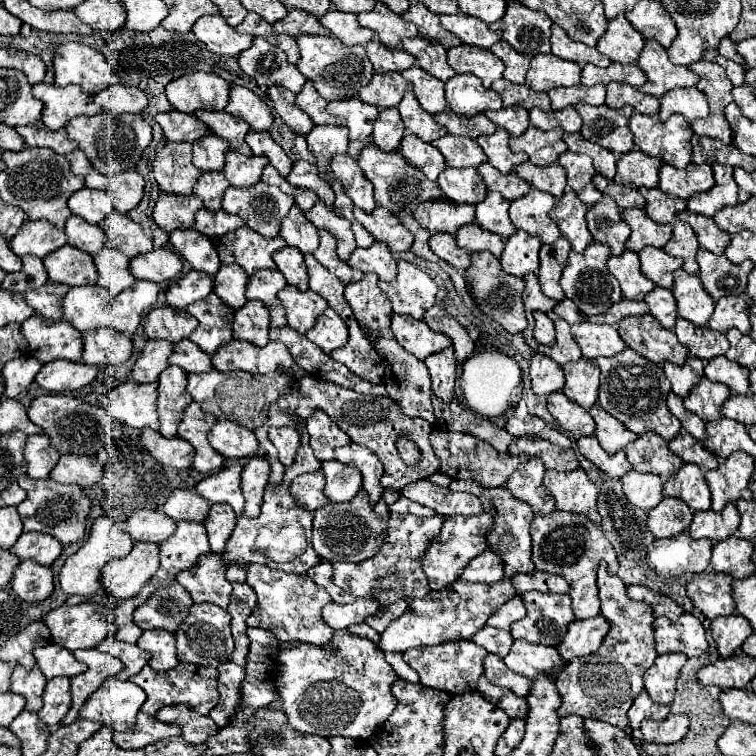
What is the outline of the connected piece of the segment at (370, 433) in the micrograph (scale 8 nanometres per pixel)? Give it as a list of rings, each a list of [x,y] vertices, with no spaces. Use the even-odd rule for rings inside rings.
[[[307,375],[303,379],[297,381],[297,385],[293,387],[291,395],[283,397],[279,403],[277,403],[277,409],[273,409],[273,417],[269,417],[267,425],[271,426],[283,426],[289,425],[295,427],[291,419],[291,413],[295,411],[297,415],[307,419],[311,411],[315,409],[323,409],[349,437],[351,441],[371,449],[379,461],[383,463],[385,467],[385,473],[381,477],[381,485],[385,489],[393,489],[393,491],[401,491],[407,483],[411,481],[419,481],[419,479],[427,479],[429,475],[437,473],[439,471],[439,465],[437,465],[437,457],[429,445],[429,433],[431,433],[431,425],[425,421],[425,419],[409,419],[401,413],[401,409],[397,409],[397,405],[393,405],[393,399],[389,397],[371,397],[371,395],[361,395],[361,393],[355,393],[353,389],[345,389],[341,385],[333,385],[329,381],[321,381],[321,377],[313,377],[313,375]],[[399,435],[407,435],[421,451],[421,459],[417,465],[407,465],[403,463],[403,459],[399,457],[399,451],[397,451],[397,437]]]

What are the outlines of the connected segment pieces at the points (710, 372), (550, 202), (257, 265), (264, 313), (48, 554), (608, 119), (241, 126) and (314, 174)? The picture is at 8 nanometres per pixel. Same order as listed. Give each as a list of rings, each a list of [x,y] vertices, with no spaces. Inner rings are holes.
[[[717,357],[705,363],[705,377],[715,383],[727,385],[733,393],[745,395],[749,389],[749,369],[727,361],[727,357]]]
[[[531,189],[525,197],[511,201],[509,207],[511,223],[521,231],[539,237],[541,243],[553,243],[561,235],[559,227],[547,215],[553,209],[553,205],[555,205],[553,195]]]
[[[243,225],[221,237],[215,237],[213,245],[223,265],[237,263],[247,271],[247,275],[251,275],[263,267],[275,269],[273,253],[285,247],[285,241],[281,241],[281,237],[265,239],[263,235],[257,235],[251,227]]]
[[[247,301],[241,309],[235,311],[233,339],[263,347],[269,341],[267,335],[269,335],[269,311],[261,303]]]
[[[33,531],[33,533],[23,533],[19,541],[13,545],[11,553],[17,555],[21,561],[31,559],[37,561],[39,565],[49,567],[61,555],[61,549],[63,545],[55,537]]]
[[[587,103],[575,105],[577,113],[583,119],[581,135],[615,155],[629,153],[633,149],[633,133],[627,127],[629,117],[633,113],[631,107],[609,109],[607,105],[593,107]]]
[[[201,111],[197,119],[201,119],[211,133],[227,139],[233,149],[241,151],[243,155],[253,155],[245,143],[245,135],[249,131],[249,125],[245,125],[245,121],[237,121],[225,111]]]
[[[299,161],[293,163],[291,173],[287,175],[287,181],[293,187],[301,187],[301,189],[311,189],[317,193],[317,197],[329,207],[333,209],[333,201],[335,201],[335,193],[331,191],[331,185],[319,177],[317,165],[311,165],[307,161]]]

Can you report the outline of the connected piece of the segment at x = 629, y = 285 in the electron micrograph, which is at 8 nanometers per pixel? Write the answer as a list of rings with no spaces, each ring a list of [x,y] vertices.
[[[623,251],[619,257],[611,257],[607,267],[609,273],[617,277],[625,299],[643,301],[643,297],[653,291],[653,283],[639,271],[639,257],[635,251]]]

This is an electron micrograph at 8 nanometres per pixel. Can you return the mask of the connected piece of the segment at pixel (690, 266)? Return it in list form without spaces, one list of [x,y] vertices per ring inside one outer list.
[[[675,221],[673,223],[673,237],[663,249],[673,257],[683,259],[683,269],[689,275],[697,275],[699,267],[697,267],[695,255],[697,255],[699,243],[697,243],[697,237],[695,237],[695,233],[693,233],[693,229],[689,225],[685,225],[681,221]]]

